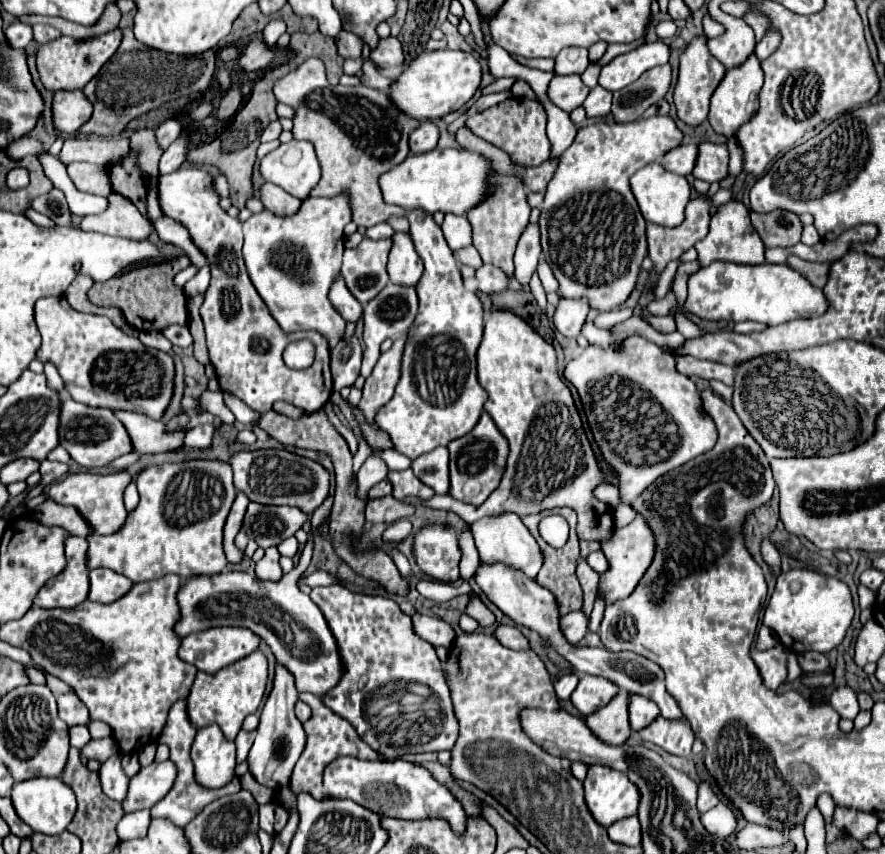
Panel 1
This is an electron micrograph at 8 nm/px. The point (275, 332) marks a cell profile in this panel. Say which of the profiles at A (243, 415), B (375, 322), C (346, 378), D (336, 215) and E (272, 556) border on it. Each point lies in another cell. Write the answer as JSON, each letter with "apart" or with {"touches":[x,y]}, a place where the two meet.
{"A":{"touches":[243,402]},"B":"apart","C":{"touches":[330,369]},"D":{"touches":[265,302]},"E":"apart"}

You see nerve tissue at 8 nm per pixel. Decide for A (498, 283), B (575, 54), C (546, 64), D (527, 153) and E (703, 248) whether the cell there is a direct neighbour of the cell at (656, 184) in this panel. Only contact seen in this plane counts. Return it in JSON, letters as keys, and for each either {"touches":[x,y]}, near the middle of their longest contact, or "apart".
{"A":"apart","B":"apart","C":"apart","D":"apart","E":"apart"}

